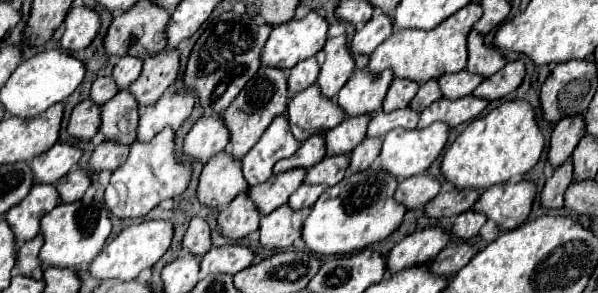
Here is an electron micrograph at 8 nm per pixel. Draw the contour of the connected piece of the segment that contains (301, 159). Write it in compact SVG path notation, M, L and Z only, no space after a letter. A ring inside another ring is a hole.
M316 133L300 145L300 151L288 159L280 159L274 165L274 173L284 173L290 169L310 169L326 157L324 151L324 133Z

